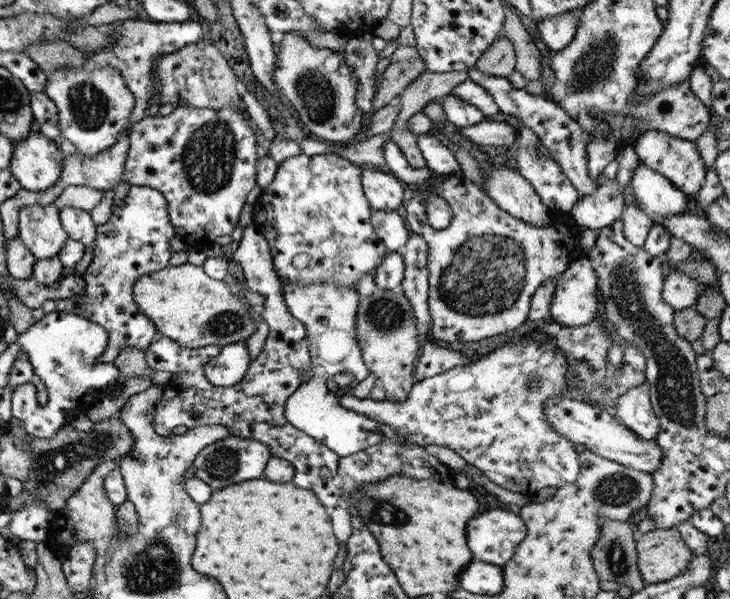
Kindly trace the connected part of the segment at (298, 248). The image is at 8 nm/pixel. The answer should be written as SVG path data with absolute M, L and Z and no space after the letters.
M302 153L298 154L298 156L290 156L286 160L282 160L282 163L277 166L275 179L270 186L263 190L262 195L256 203L255 217L252 224L256 228L256 232L267 239L272 254L272 267L274 267L278 278L282 277L288 283L294 283L294 281L304 283L304 285L306 283L334 283L337 285L348 285L357 289L357 285L362 280L362 277L376 272L376 269L378 269L380 263L382 263L382 260L388 254L388 250L382 245L382 242L375 234L371 221L373 210L363 192L362 174L363 169L360 166L354 165L350 160L346 160L346 158L342 158L342 156L334 153L316 154L314 156Z

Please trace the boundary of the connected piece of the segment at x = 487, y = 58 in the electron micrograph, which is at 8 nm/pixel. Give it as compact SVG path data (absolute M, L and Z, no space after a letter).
M500 34L490 44L490 48L487 48L486 52L478 59L473 68L484 72L484 74L490 74L490 76L508 78L515 71L515 64L514 44Z

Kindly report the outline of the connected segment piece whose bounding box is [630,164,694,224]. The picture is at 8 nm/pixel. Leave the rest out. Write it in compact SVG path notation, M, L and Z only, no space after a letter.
M644 164L635 168L630 184L640 210L653 220L653 224L689 213L689 201L694 198L675 188L661 173Z

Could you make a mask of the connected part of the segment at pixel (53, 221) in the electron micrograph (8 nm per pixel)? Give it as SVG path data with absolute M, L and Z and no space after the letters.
M54 204L21 208L18 225L18 238L36 261L57 257L69 240Z

